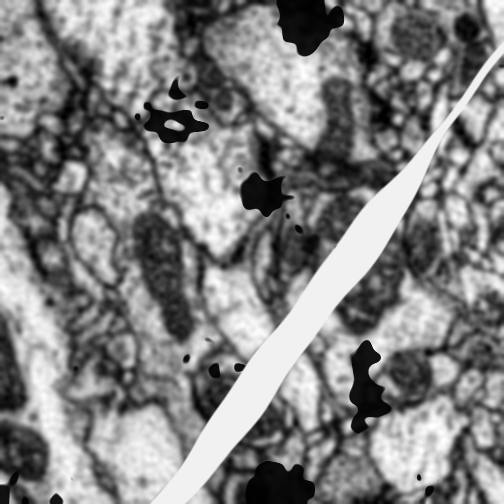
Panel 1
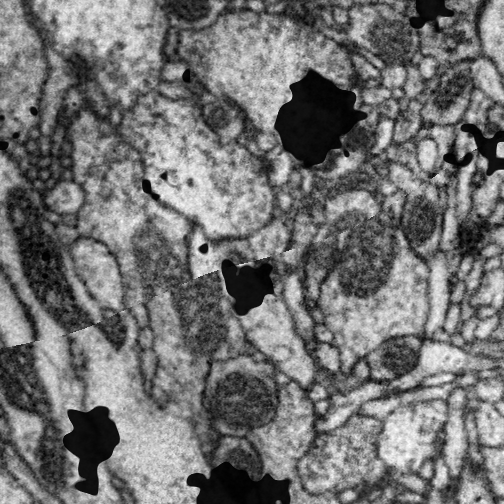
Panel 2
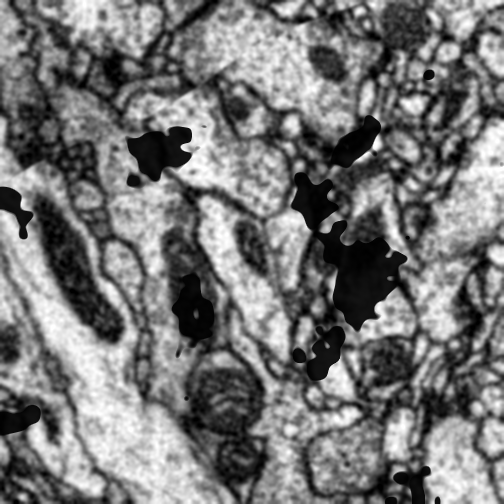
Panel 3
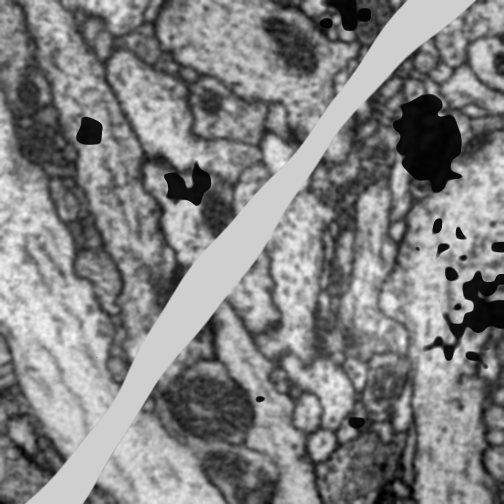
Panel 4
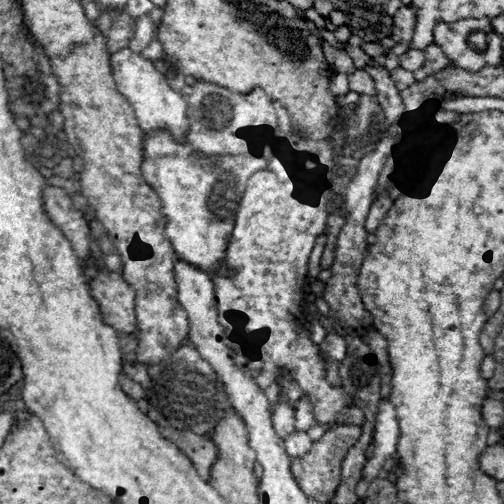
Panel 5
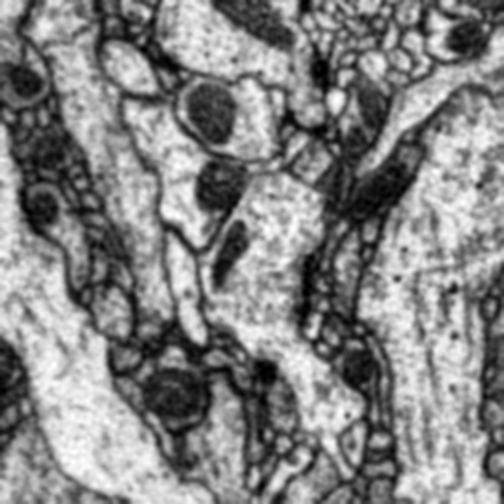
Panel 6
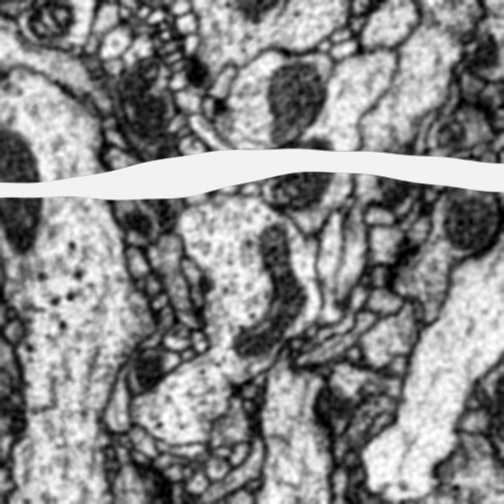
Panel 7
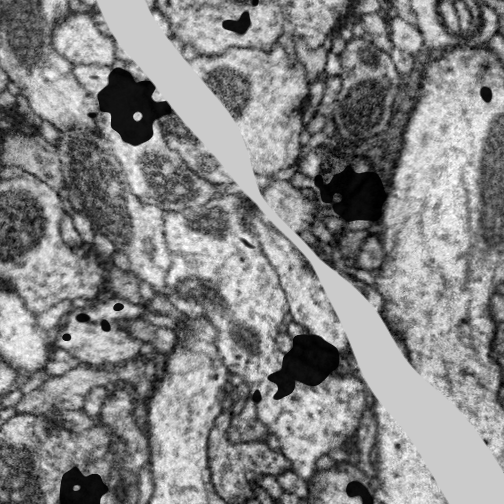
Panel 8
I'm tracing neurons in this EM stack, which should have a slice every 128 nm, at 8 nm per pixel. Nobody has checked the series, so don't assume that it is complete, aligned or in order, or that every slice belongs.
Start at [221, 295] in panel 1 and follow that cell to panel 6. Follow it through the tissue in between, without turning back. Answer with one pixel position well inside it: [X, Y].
[196, 189]

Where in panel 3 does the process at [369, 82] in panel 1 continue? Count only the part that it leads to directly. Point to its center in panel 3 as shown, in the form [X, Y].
[368, 93]

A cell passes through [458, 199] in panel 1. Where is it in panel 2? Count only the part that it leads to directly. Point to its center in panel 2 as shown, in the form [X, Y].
[402, 175]

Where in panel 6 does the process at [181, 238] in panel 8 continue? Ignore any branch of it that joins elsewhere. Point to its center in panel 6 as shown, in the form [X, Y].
[254, 279]

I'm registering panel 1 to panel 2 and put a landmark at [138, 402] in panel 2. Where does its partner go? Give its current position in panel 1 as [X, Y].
[116, 399]

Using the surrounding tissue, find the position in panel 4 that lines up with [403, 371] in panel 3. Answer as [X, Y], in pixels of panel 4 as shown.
[406, 389]

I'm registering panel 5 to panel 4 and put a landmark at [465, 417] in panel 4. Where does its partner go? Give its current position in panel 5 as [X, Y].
[456, 409]

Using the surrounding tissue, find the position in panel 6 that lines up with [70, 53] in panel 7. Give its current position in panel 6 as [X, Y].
[433, 66]

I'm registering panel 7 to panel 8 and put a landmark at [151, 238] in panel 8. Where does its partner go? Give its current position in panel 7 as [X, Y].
[342, 239]

